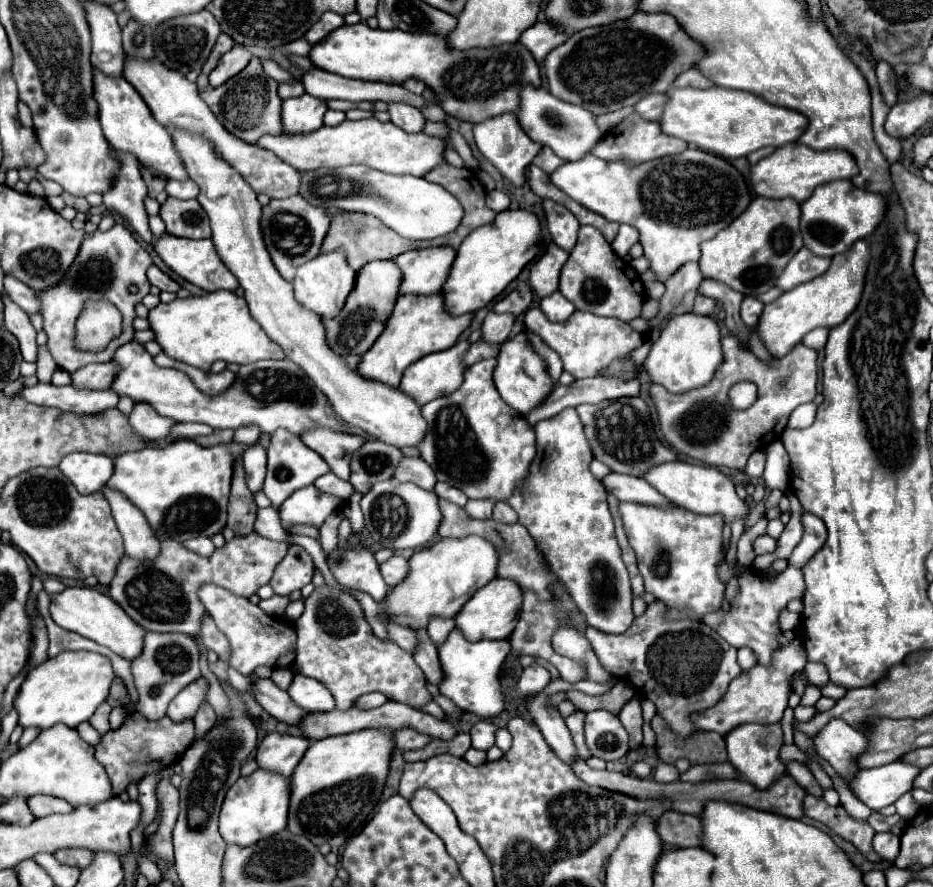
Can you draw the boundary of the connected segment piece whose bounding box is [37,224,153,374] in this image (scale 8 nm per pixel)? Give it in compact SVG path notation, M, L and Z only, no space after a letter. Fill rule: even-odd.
M115 224L107 232L97 230L85 236L65 278L43 292L37 292L37 298L41 302L39 312L43 316L43 330L49 336L47 346L55 362L59 364L59 368L73 374L75 370L81 368L79 360L87 360L87 364L93 364L93 360L109 362L115 350L131 340L133 336L131 322L135 320L135 306L149 294L149 288L151 288L147 280L149 266L153 266L151 256L147 254L147 250L143 250L143 246L133 238L133 234L123 224ZM101 298L115 304L117 310L123 314L123 330L117 338L113 338L107 344L103 352L83 352L75 346L75 322L87 300L101 300Z

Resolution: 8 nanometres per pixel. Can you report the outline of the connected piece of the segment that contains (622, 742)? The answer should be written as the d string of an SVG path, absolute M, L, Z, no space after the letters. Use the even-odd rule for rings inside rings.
M607 710L587 712L585 742L591 756L603 760L619 760L629 752L629 734L619 718Z

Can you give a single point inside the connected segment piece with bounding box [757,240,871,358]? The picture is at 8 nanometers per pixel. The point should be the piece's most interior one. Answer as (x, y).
(826, 301)

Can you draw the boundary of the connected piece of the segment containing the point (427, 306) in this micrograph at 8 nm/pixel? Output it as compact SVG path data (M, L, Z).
M443 292L419 296L419 294L403 294L399 296L395 304L395 312L391 314L391 320L387 322L387 328L383 336L369 348L369 352L363 354L361 364L359 364L359 374L367 376L371 380L379 380L389 386L399 386L403 372L419 358L447 350L451 344L457 342L461 332L471 324L473 314L463 314L463 316L451 316L445 310L445 300Z

